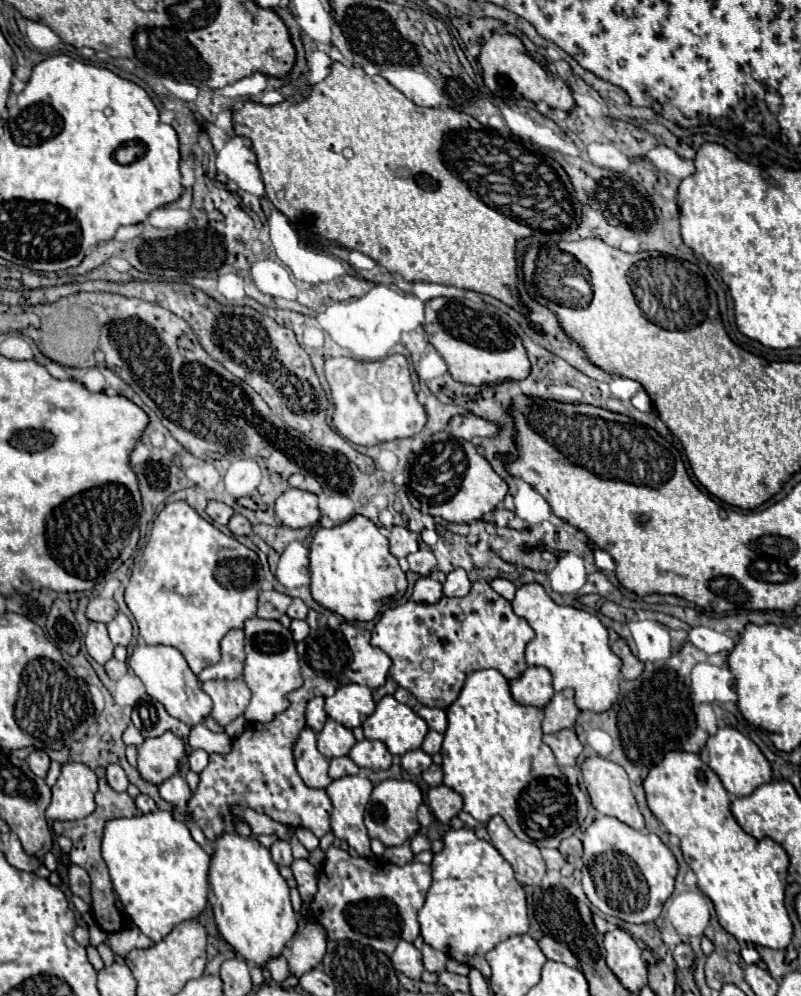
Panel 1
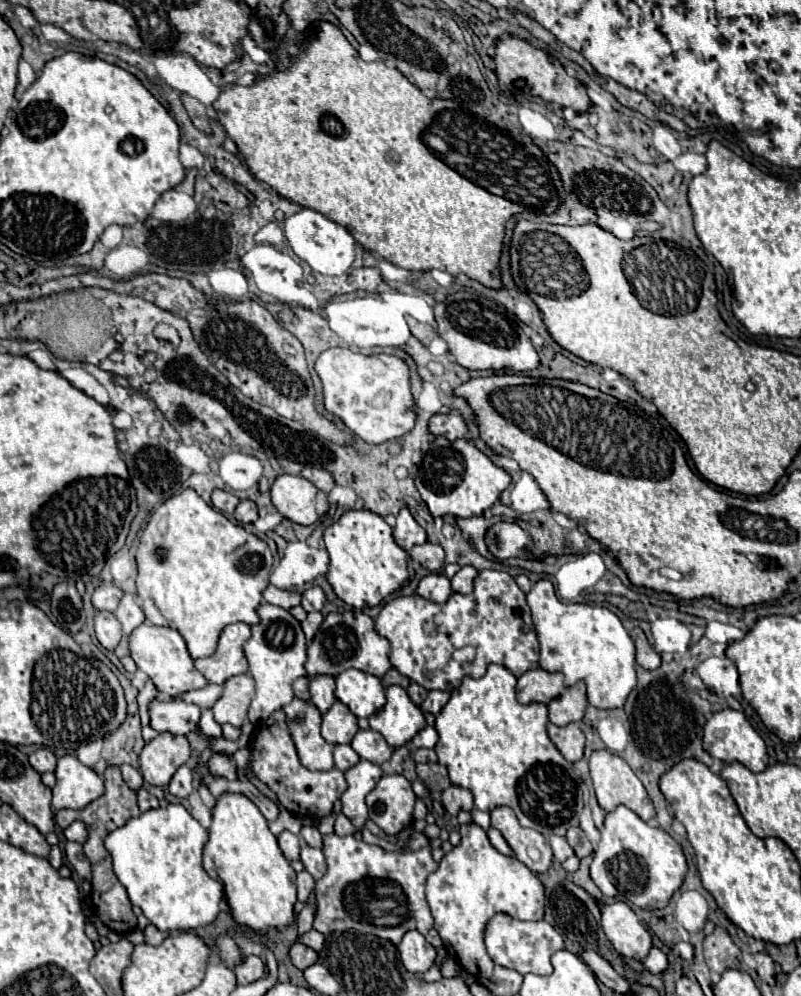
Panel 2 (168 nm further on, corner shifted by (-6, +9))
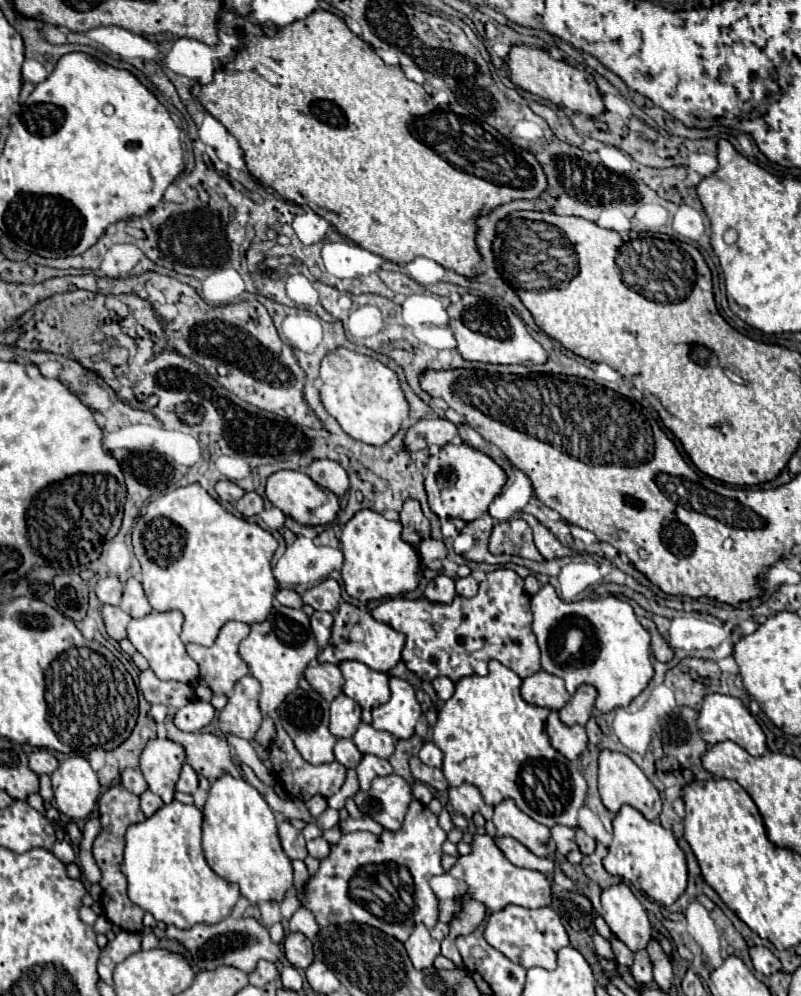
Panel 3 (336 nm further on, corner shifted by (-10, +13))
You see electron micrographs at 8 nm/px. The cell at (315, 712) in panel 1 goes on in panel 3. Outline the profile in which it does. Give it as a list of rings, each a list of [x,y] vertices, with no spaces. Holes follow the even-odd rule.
[[[312,663],[312,665],[306,667],[304,677],[310,683],[310,687],[316,693],[320,693],[326,701],[336,699],[342,693],[344,679],[342,679],[342,673],[340,673],[340,669],[336,665]]]

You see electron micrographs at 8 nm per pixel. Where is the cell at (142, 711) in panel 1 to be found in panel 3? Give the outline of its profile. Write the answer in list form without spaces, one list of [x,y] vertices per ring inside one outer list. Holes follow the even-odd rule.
[[[190,701],[182,709],[176,709],[174,723],[182,731],[200,731],[216,717],[216,709],[208,701]]]

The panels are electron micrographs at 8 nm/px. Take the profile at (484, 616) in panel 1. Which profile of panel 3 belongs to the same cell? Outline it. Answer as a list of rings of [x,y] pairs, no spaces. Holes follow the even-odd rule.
[[[496,569],[488,573],[488,579],[480,583],[480,591],[476,597],[460,597],[456,595],[450,605],[430,603],[428,599],[407,599],[404,597],[386,598],[372,609],[372,617],[376,621],[388,623],[396,631],[406,635],[406,645],[402,649],[402,661],[410,671],[414,671],[422,681],[432,681],[436,677],[448,677],[454,683],[468,675],[486,675],[488,661],[496,659],[504,667],[512,669],[520,679],[526,679],[538,673],[540,667],[540,651],[536,645],[536,637],[532,633],[532,613],[530,613],[530,597],[524,593],[524,579],[518,577],[512,569]]]

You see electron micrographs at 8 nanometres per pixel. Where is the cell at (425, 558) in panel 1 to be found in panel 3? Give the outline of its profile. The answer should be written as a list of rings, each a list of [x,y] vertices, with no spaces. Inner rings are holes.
[[[424,539],[418,547],[420,559],[428,569],[442,569],[442,559],[446,557],[446,545],[444,541],[436,541],[436,539]]]

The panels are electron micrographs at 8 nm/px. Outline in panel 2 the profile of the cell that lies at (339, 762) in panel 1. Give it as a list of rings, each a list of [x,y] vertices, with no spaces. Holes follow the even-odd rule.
[[[336,745],[334,747],[334,763],[336,763],[336,769],[346,771],[352,765],[356,765],[358,761],[360,761],[360,757],[358,757],[358,753],[350,745]]]

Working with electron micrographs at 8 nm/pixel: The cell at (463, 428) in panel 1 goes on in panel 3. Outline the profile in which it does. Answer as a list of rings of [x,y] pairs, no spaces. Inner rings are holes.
[[[432,417],[432,419],[416,421],[408,429],[408,433],[404,437],[404,445],[406,445],[406,451],[420,451],[424,447],[430,447],[432,443],[442,447],[442,445],[450,443],[456,435],[458,435],[458,429],[454,423],[450,423],[442,417]]]

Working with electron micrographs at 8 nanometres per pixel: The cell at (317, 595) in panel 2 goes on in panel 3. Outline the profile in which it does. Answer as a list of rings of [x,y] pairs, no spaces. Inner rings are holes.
[[[324,579],[306,591],[302,595],[302,601],[316,611],[336,611],[340,601],[340,585],[336,579]]]

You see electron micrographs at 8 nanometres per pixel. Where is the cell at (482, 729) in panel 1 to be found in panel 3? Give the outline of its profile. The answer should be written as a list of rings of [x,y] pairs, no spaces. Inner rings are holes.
[[[490,661],[488,669],[490,673],[486,677],[470,675],[456,683],[452,699],[442,705],[442,711],[434,725],[434,743],[444,753],[442,771],[446,781],[450,783],[450,787],[458,787],[462,783],[478,787],[488,805],[498,805],[504,799],[514,799],[514,803],[524,813],[546,827],[552,827],[556,823],[576,827],[576,813],[584,805],[586,797],[586,781],[578,773],[578,765],[574,763],[572,769],[572,763],[550,745],[546,735],[546,717],[550,711],[544,707],[528,705],[520,697],[522,679],[500,661]]]

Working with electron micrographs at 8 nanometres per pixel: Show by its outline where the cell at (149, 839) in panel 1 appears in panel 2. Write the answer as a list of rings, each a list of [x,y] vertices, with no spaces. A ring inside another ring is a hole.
[[[168,803],[112,831],[104,845],[112,855],[114,875],[126,887],[128,897],[160,931],[188,931],[216,919],[222,901],[222,885],[202,867],[202,849],[208,831],[180,805]]]

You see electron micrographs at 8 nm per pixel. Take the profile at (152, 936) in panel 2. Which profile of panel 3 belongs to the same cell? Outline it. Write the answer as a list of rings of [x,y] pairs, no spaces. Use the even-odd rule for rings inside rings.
[[[228,917],[222,923],[210,925],[206,929],[192,927],[190,931],[182,931],[174,925],[168,925],[166,937],[184,945],[190,953],[194,951],[194,969],[198,969],[198,971],[214,971],[222,965],[230,965],[230,967],[242,969],[246,973],[252,973],[260,959],[278,963],[282,957],[282,947],[270,939],[268,929],[264,925],[260,925],[258,919],[254,919],[254,917],[240,917],[240,919]]]

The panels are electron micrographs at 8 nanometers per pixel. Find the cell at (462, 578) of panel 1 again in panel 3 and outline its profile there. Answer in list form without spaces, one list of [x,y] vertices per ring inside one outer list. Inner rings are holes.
[[[472,575],[470,577],[464,577],[464,579],[458,579],[456,581],[456,593],[462,595],[462,597],[474,597],[478,593],[476,579]]]

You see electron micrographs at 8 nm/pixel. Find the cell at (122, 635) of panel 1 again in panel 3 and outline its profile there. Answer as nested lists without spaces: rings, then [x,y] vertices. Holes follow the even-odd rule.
[[[130,577],[126,583],[124,583],[124,595],[122,595],[122,601],[120,601],[120,609],[130,613],[132,617],[144,617],[152,611],[146,595],[144,595],[144,589],[142,589],[142,583],[134,577]]]

